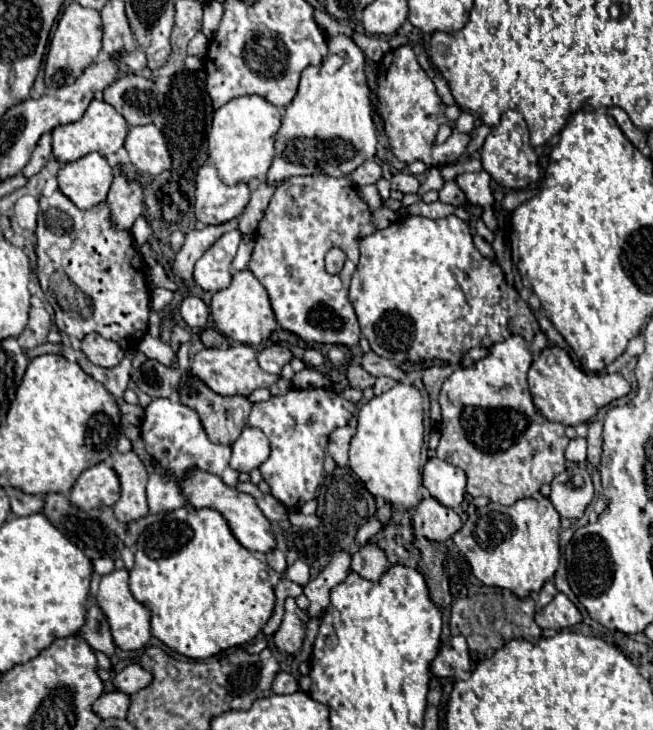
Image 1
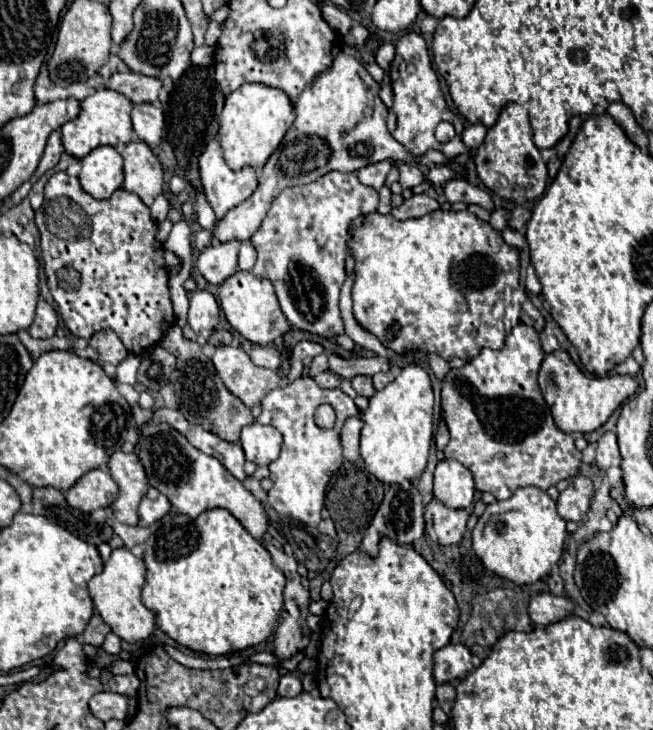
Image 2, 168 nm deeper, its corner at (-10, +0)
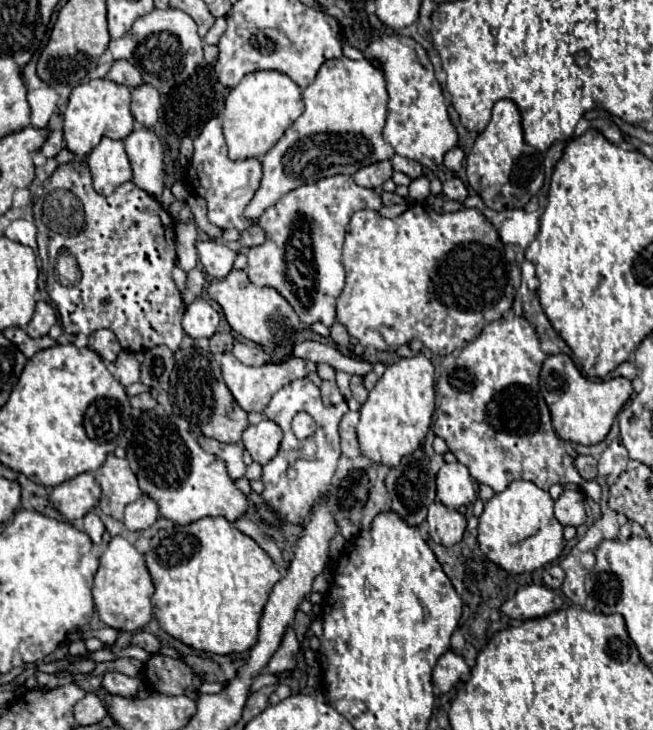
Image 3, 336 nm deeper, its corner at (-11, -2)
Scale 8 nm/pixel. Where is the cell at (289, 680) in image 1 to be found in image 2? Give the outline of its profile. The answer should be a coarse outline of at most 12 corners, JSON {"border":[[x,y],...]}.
{"border":[[294,674],[280,678],[278,696],[298,696],[302,682]]}

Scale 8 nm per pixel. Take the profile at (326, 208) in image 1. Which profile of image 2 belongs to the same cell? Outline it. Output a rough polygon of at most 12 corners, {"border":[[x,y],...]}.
{"border":[[350,172],[284,188],[252,236],[288,322],[344,334]]}

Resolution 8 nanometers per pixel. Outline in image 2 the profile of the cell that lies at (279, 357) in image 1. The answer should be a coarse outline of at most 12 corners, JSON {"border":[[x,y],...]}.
{"border":[[252,346],[256,366],[278,370],[280,352],[272,346]]}

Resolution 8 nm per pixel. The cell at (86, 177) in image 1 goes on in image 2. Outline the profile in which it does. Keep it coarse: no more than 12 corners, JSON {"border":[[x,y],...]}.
{"border":[[114,146],[82,158],[82,188],[98,200],[124,182],[124,160]]}

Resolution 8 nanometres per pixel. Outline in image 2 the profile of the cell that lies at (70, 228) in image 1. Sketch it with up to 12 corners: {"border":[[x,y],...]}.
{"border":[[54,172],[36,212],[66,328],[110,328],[136,356],[176,324],[158,224],[134,192],[106,200]]}

